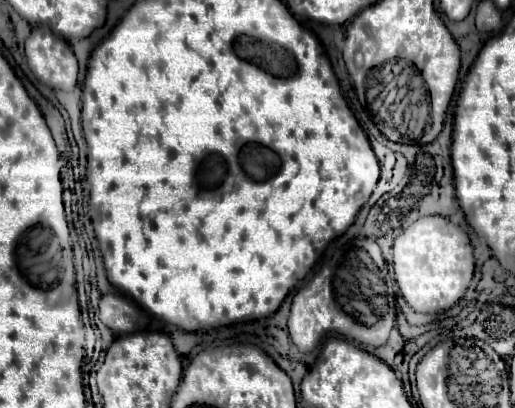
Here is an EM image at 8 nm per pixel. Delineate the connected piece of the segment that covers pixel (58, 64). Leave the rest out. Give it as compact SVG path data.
M38 26L26 40L26 58L32 74L54 90L74 90L78 62L64 38L52 34L48 26Z

